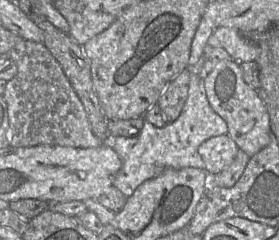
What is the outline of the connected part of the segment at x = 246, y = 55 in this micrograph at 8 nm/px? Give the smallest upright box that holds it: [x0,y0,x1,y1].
[207,27,259,63]

